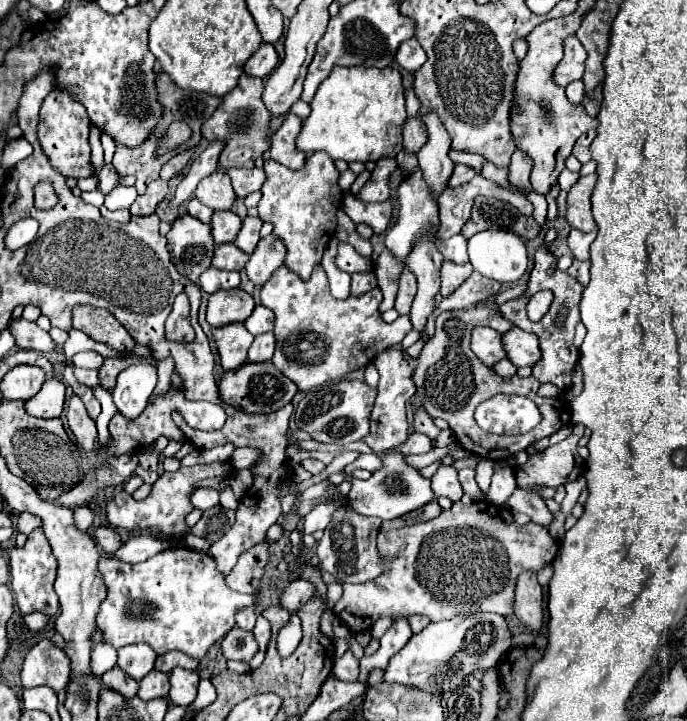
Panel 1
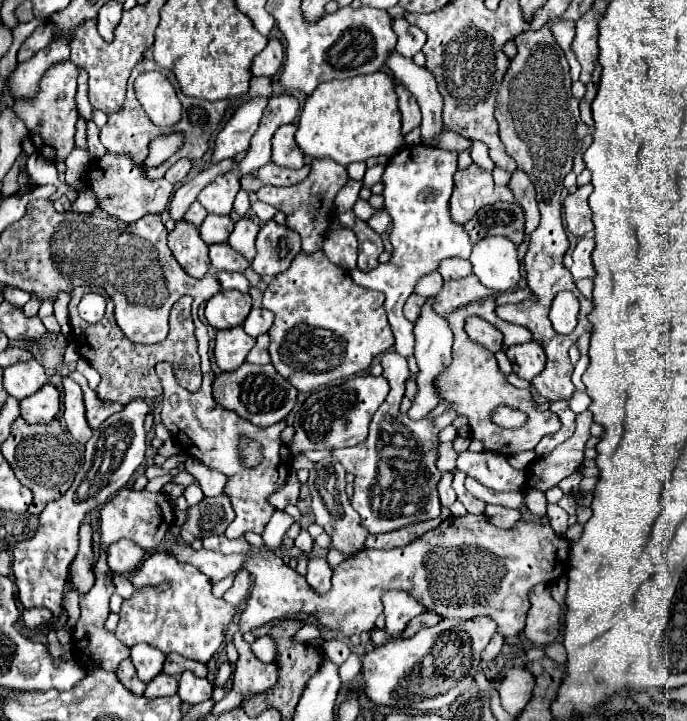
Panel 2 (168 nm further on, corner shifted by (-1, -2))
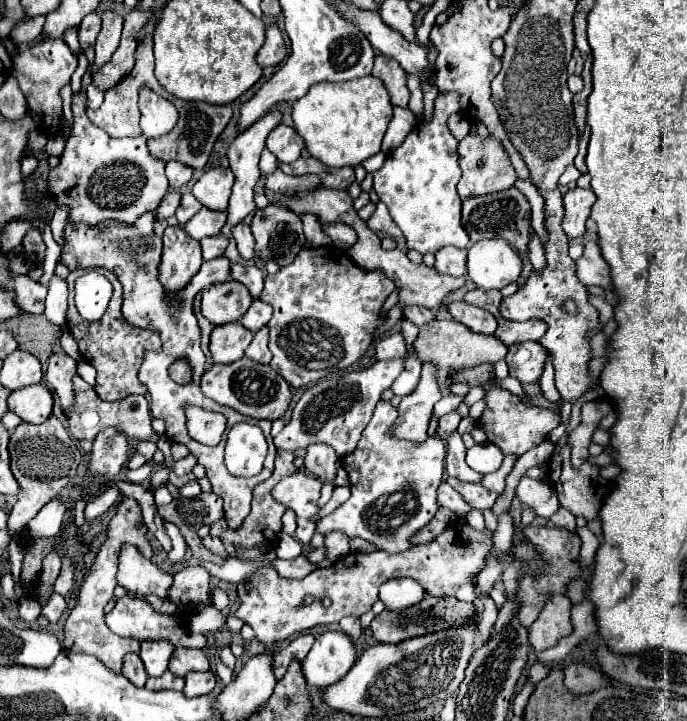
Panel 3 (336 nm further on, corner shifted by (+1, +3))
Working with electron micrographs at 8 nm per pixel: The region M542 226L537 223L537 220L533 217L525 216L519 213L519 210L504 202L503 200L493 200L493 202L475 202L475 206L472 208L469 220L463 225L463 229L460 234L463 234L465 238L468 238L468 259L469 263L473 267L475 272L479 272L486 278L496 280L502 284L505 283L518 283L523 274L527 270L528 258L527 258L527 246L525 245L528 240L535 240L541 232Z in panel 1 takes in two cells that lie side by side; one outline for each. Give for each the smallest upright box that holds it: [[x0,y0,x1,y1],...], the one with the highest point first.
[[460,199,541,241],[468,230,527,284]]

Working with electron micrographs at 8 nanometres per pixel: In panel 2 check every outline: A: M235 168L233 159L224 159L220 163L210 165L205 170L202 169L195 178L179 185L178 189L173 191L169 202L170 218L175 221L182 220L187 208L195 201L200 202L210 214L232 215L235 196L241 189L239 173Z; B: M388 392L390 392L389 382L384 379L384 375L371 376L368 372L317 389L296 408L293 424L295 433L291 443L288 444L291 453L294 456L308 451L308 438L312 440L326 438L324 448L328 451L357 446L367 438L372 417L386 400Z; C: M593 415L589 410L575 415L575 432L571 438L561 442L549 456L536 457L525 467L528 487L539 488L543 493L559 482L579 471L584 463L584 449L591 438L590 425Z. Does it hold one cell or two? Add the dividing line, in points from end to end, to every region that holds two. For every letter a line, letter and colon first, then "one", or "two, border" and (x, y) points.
A: two, border (234, 170), (226, 171), (210, 181), (197, 194), (197, 200)
B: one
C: one

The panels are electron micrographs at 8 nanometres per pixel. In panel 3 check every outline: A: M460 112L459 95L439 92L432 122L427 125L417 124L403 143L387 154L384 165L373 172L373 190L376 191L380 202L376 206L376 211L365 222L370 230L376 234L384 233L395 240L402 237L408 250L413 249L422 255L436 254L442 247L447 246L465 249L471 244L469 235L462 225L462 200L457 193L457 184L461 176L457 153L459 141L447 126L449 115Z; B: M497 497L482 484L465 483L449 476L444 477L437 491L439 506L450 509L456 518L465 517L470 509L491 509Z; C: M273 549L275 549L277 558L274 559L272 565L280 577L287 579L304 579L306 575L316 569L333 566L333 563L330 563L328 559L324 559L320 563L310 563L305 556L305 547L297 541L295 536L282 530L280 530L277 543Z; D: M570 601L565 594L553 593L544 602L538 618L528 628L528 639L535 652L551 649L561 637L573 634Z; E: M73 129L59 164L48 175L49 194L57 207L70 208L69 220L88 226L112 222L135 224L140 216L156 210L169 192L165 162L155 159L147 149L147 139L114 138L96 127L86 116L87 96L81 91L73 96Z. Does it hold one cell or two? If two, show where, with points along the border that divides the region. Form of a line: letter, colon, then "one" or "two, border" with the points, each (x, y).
A: two, border (380, 202), (387, 208), (391, 219), (402, 236)
B: two, border (444, 478), (458, 493), (471, 508)
C: two, border (304, 553), (289, 559), (277, 557)
D: one
E: one

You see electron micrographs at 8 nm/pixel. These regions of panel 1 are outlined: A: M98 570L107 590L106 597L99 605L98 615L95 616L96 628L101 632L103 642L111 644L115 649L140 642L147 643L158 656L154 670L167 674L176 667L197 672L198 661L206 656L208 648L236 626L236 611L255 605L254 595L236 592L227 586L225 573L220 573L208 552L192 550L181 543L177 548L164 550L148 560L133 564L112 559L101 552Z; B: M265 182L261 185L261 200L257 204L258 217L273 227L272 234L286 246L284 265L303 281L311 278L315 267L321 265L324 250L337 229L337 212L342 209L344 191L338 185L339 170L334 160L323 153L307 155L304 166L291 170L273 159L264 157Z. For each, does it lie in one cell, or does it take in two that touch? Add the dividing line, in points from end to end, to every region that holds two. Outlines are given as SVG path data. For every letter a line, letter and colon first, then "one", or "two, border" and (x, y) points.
A: two, border (158, 657), (167, 651), (177, 650), (198, 660)
B: one

